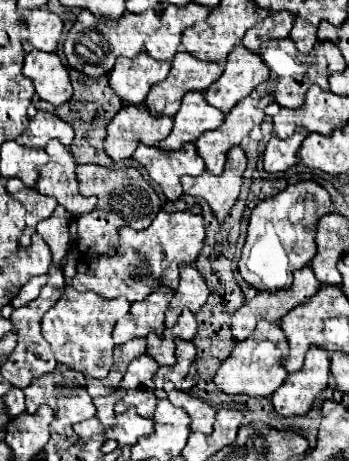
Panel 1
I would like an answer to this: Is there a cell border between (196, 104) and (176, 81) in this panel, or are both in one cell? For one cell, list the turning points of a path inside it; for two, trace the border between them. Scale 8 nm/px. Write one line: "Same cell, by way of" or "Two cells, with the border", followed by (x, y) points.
Two cells, with the border (172, 118), (180, 110), (182, 99), (184, 98), (184, 95), (186, 93), (192, 91), (203, 92)

